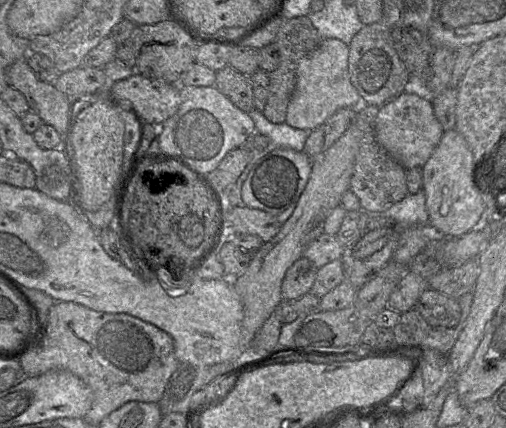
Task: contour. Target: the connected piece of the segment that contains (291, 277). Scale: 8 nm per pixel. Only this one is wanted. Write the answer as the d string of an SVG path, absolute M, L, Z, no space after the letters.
M306 258L296 260L286 271L281 284L282 301L294 301L309 293L317 268Z

